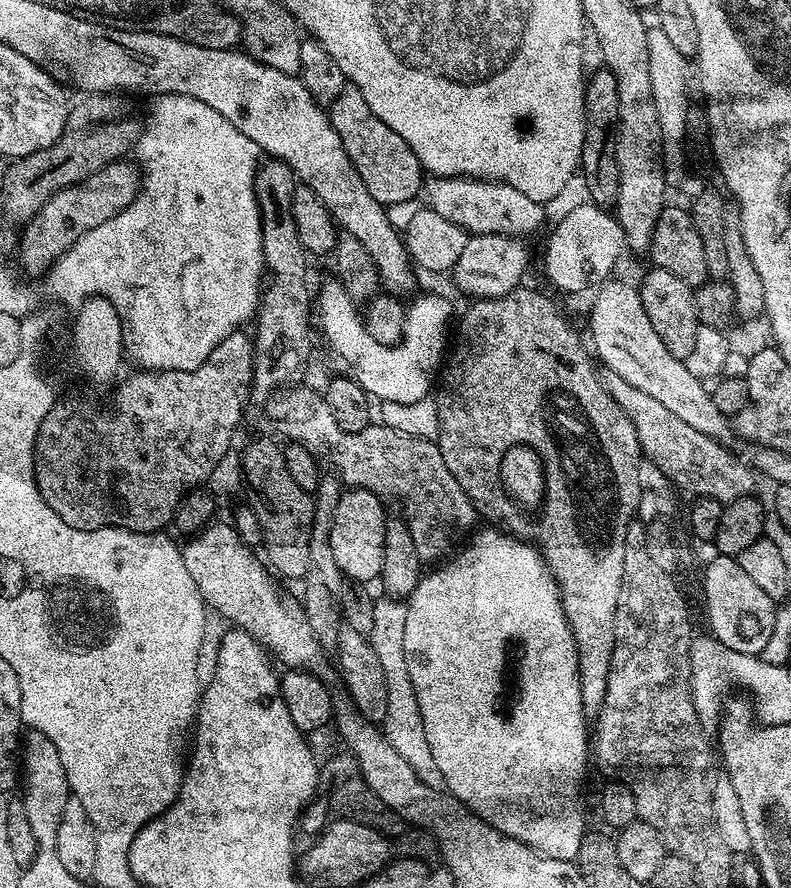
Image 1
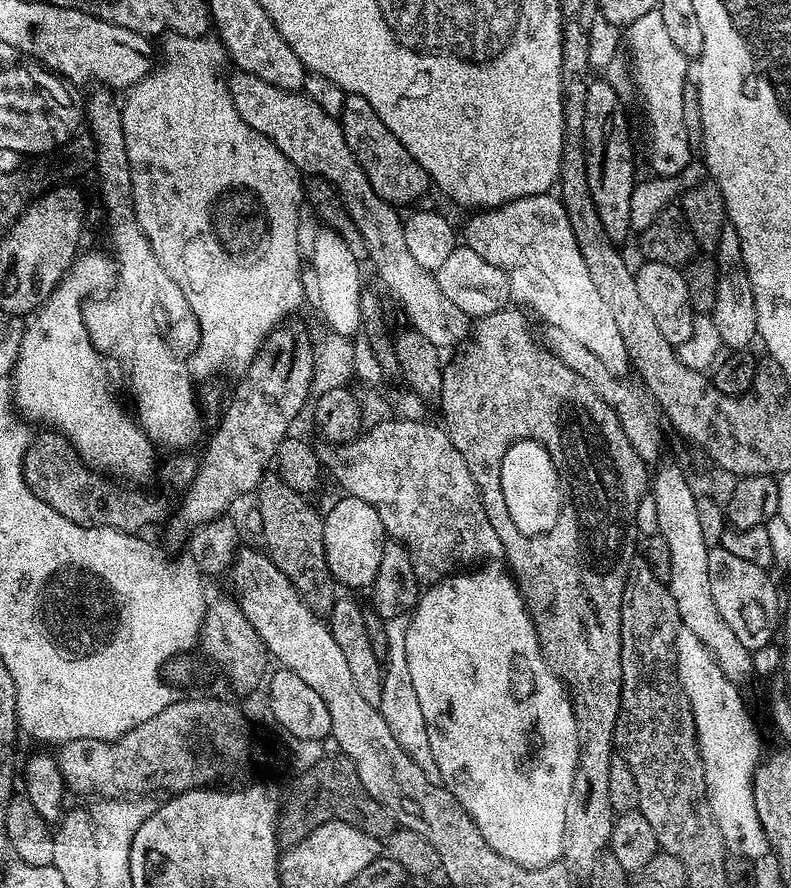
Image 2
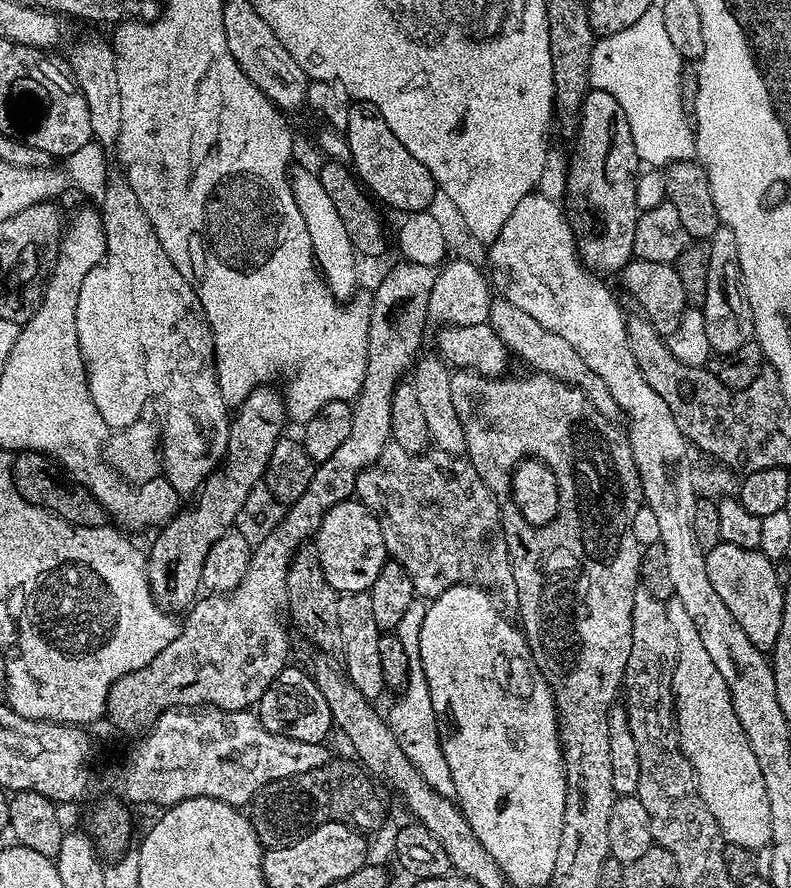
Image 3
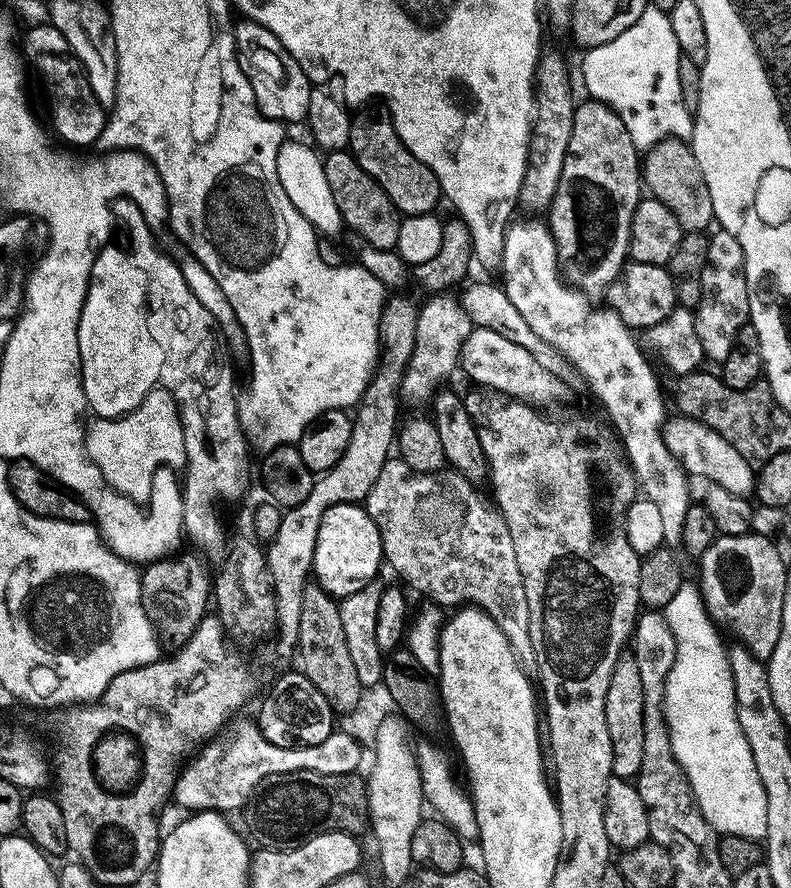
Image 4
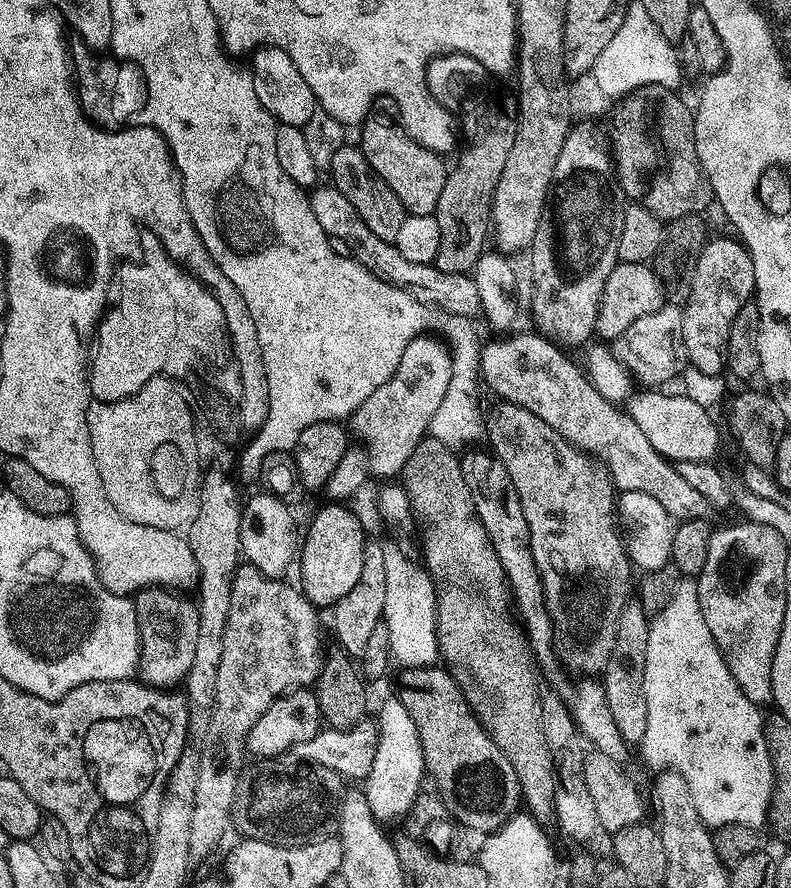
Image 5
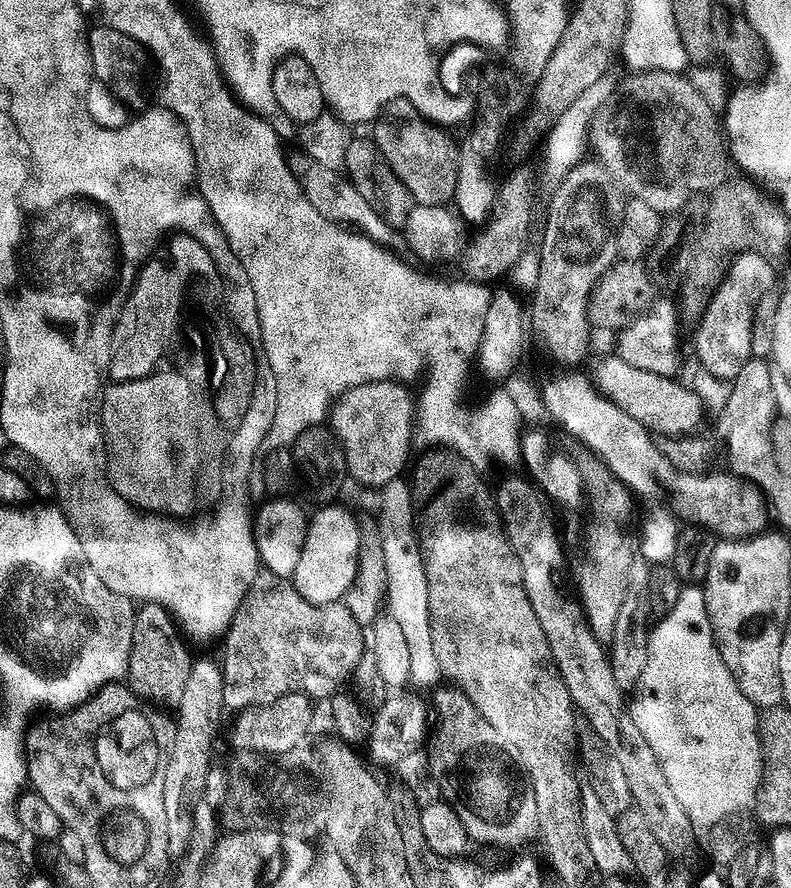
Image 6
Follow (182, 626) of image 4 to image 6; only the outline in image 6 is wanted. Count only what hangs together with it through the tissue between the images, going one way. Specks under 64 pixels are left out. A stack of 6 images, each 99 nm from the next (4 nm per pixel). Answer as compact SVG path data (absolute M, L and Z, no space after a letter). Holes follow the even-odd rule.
M141 603L132 617L132 641L126 669L126 684L132 695L152 704L175 705L192 669L193 653L184 649L185 641L171 614L160 604Z

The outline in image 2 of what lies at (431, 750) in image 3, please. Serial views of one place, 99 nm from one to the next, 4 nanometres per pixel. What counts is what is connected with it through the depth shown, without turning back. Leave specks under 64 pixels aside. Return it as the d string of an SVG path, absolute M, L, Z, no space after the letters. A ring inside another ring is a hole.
M395 617L387 621L383 629L388 643L388 654L383 661L384 689L378 705L382 718L386 718L386 726L390 726L390 734L394 734L398 746L422 766L422 774L430 778L430 782L440 783L438 762L434 762L434 754L430 751L430 734L426 734L426 718L422 718L422 706L418 702L418 693L414 690L414 682L410 680L410 662L406 662L406 630L409 617Z

